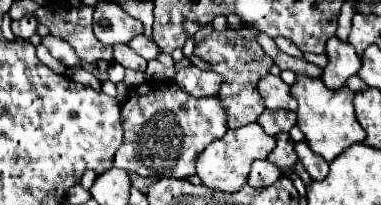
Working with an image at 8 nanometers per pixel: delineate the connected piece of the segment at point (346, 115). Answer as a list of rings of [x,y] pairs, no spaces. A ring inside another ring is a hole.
[[[298,74],[298,82],[290,88],[290,94],[298,100],[298,128],[304,132],[310,150],[320,154],[326,162],[332,162],[348,146],[364,142],[364,130],[354,116],[354,92],[350,88],[344,86],[340,90],[328,92],[320,78]]]

